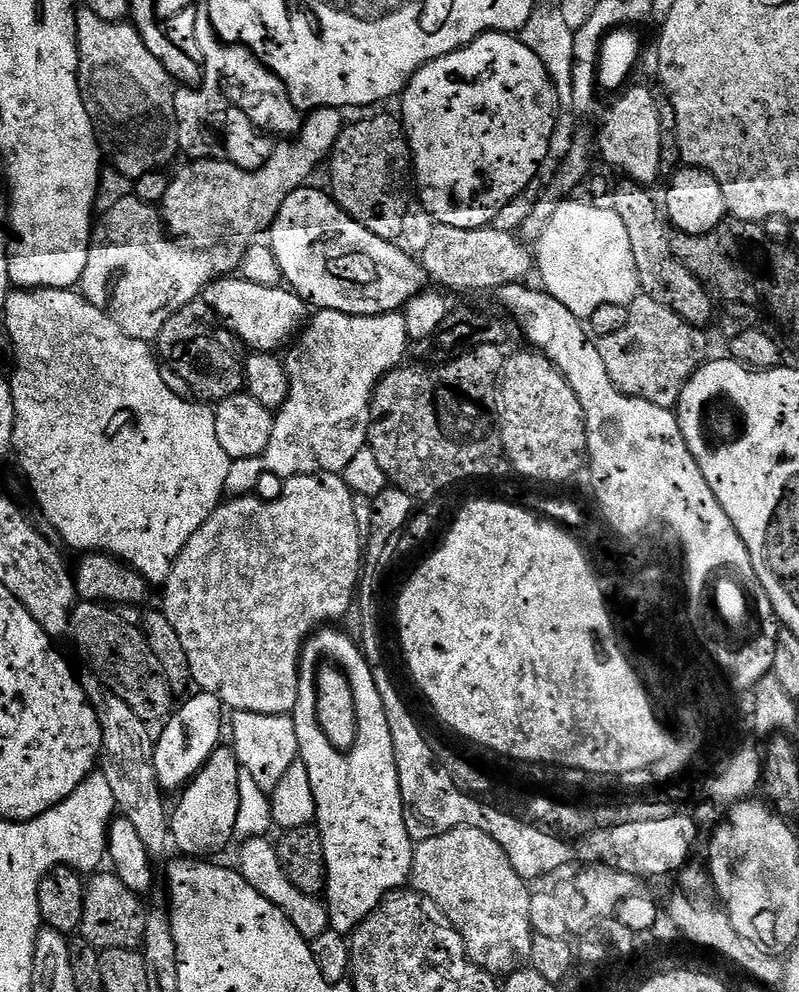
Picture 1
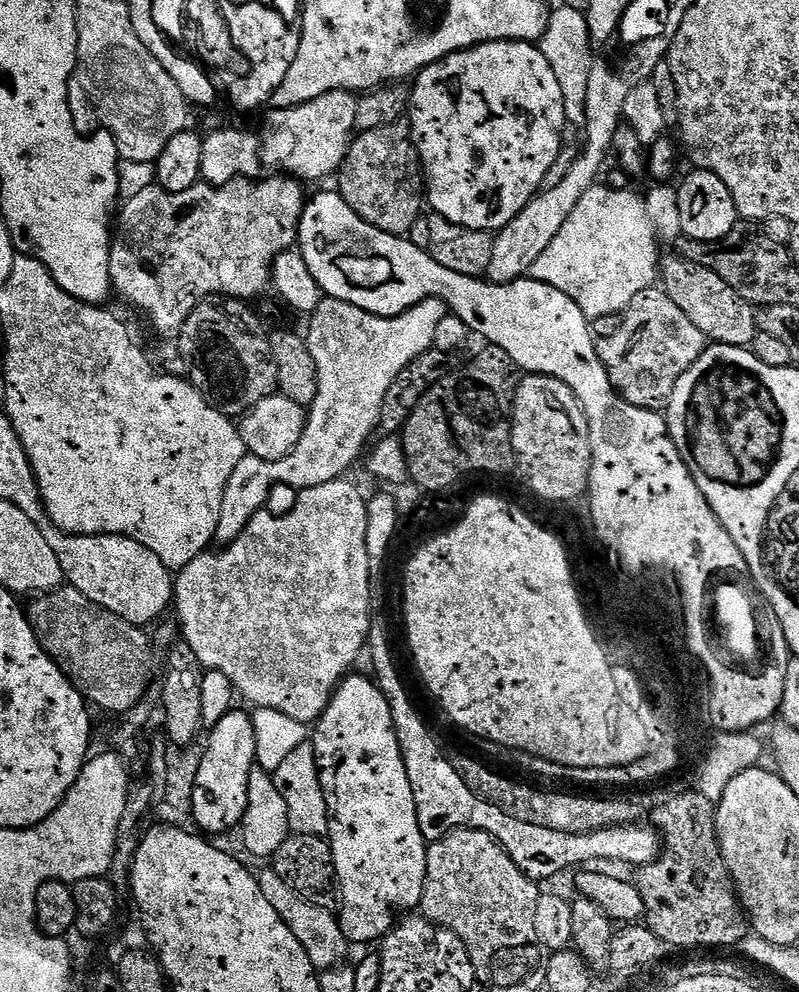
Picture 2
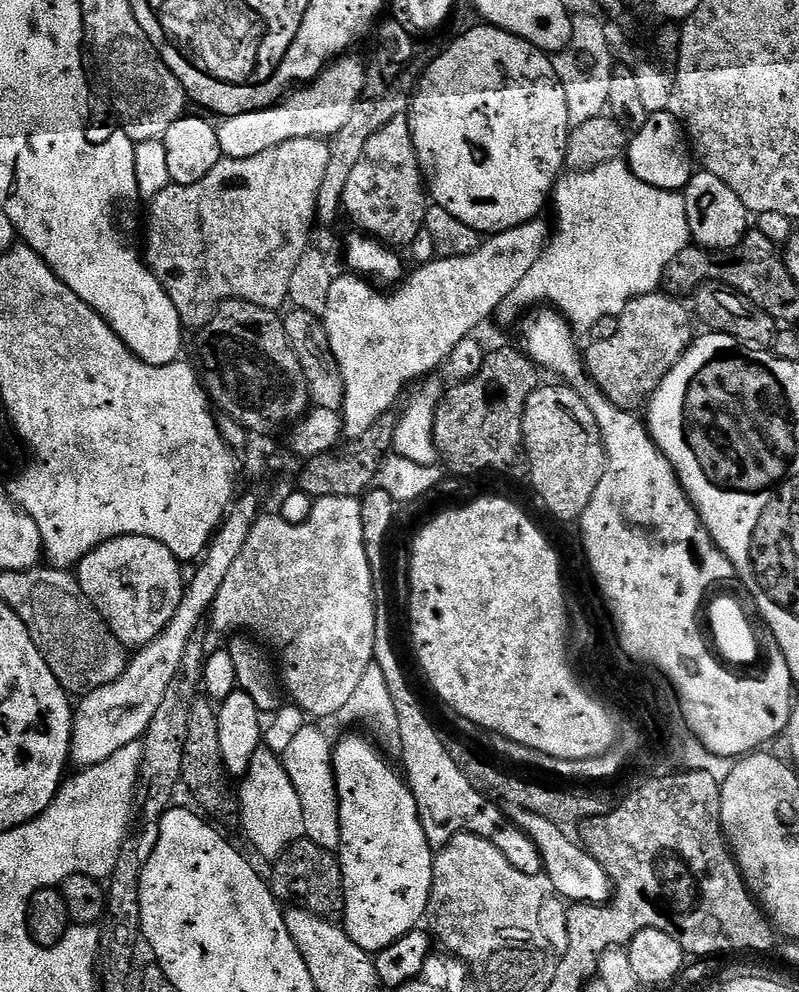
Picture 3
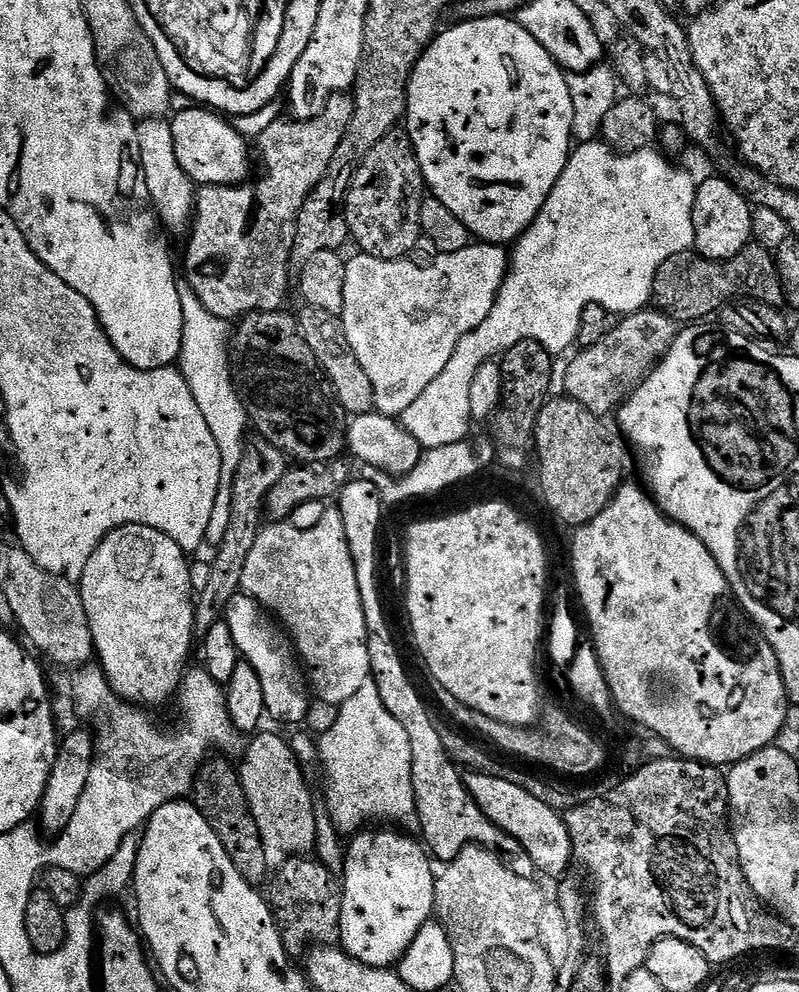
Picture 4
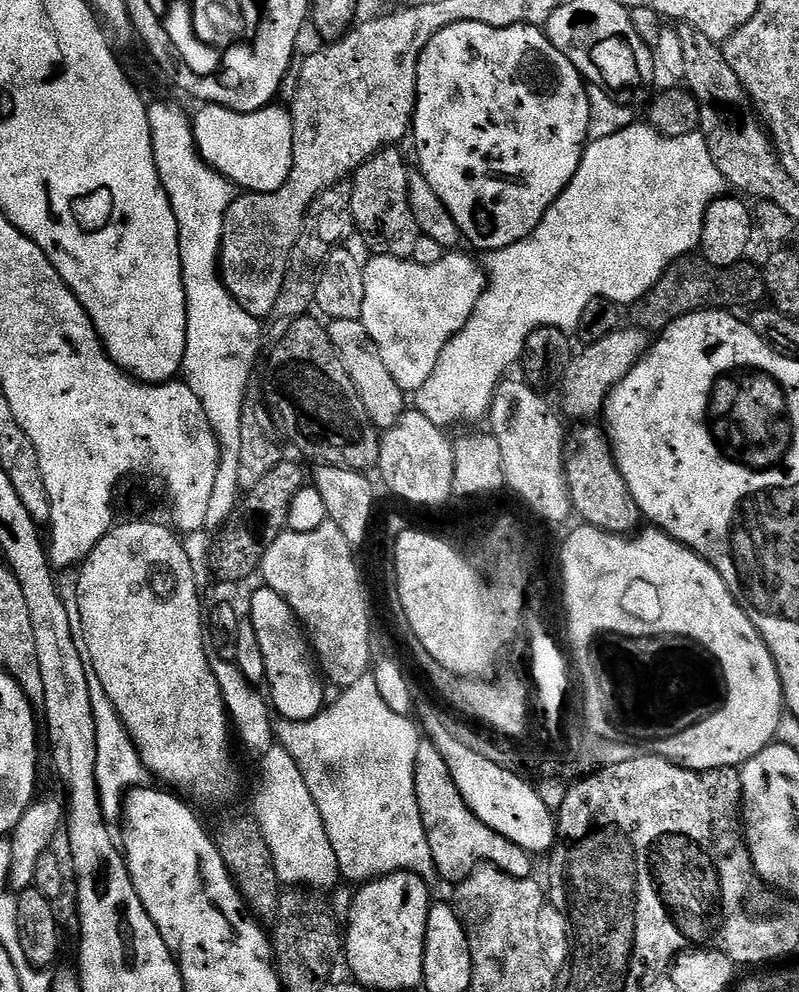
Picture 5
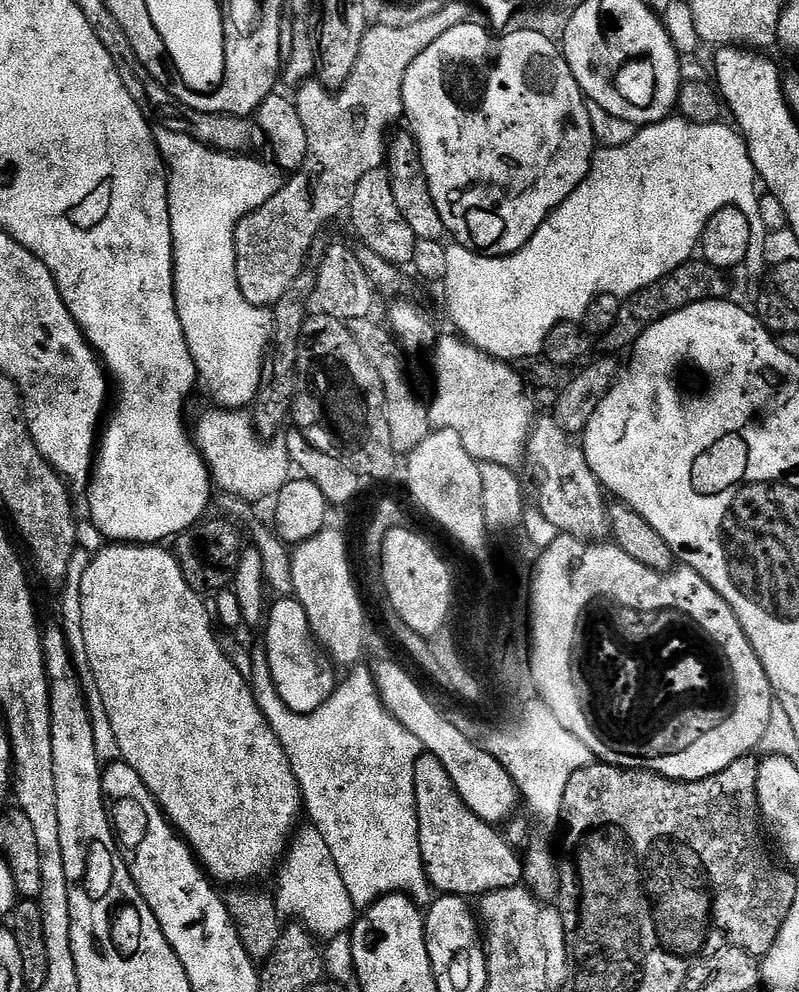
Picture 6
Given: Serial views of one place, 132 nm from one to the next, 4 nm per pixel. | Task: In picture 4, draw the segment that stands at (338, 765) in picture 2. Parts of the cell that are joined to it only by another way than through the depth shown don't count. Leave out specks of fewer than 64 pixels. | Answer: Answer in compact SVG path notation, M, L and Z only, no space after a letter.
M372 826L367 830L361 830L355 833L355 835L349 839L352 841L349 842L348 840L346 844L345 868L342 875L342 882L344 882L344 897L340 900L340 940L338 940L338 944L344 951L349 952L355 960L362 962L366 966L392 968L393 966L399 965L401 958L406 954L406 950L410 950L410 942L414 942L418 930L422 930L422 926L433 919L434 916L437 873L434 871L434 868L432 872L433 861L426 851L425 845L421 843L419 839L417 839L417 841L411 840L408 836L411 835L405 834L403 831L397 830L392 826Z

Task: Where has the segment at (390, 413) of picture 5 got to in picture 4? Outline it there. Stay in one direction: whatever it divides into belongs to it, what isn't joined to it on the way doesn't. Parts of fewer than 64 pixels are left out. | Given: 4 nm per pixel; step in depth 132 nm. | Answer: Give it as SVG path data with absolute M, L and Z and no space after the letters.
M307 306L301 307L301 309L301 312L298 312L300 332L306 338L310 350L314 350L314 358L318 358L318 362L328 376L328 381L332 383L338 402L344 407L345 413L349 417L354 417L373 411L376 406L374 386L370 386L370 378L366 378L366 370L362 370L358 358L354 358L347 340L344 339L343 324L340 323L337 316L326 310Z

